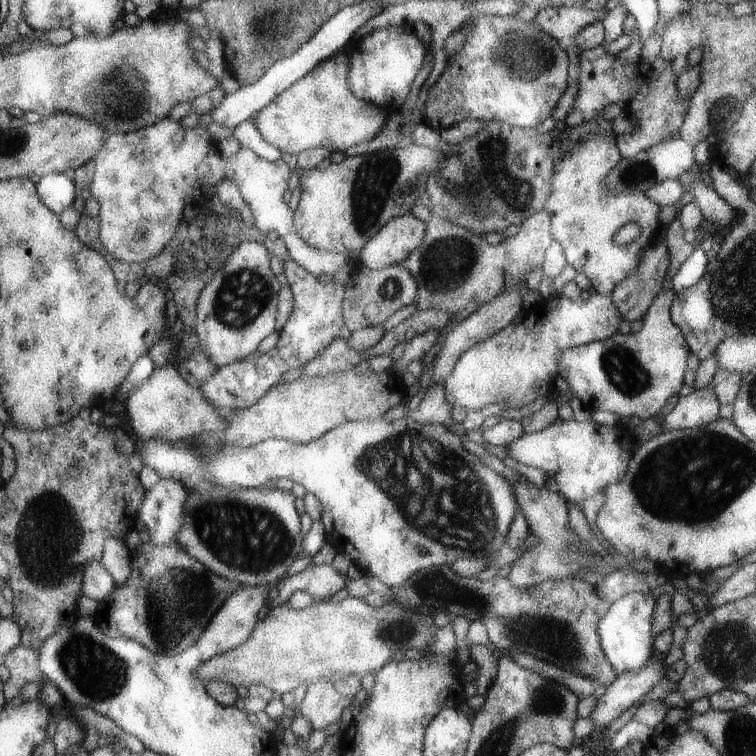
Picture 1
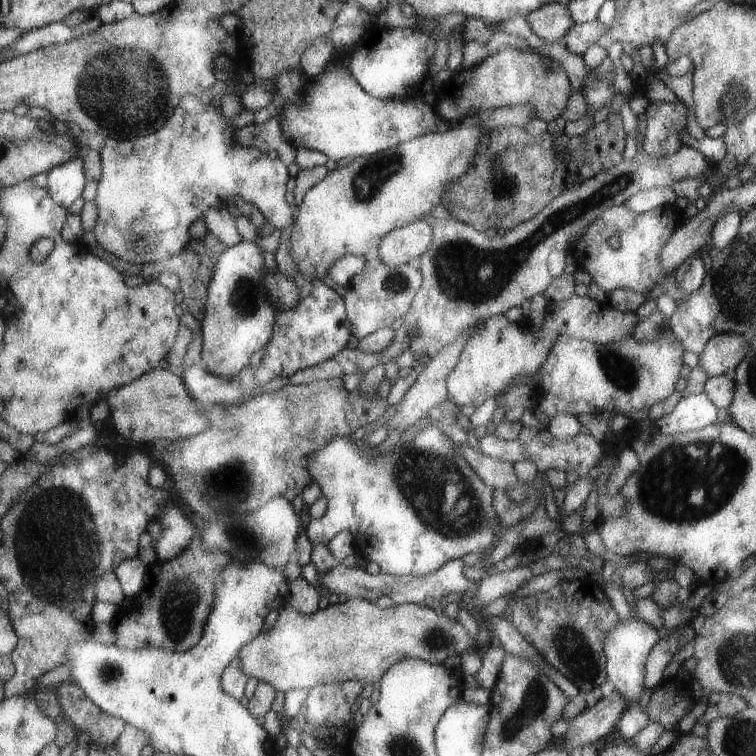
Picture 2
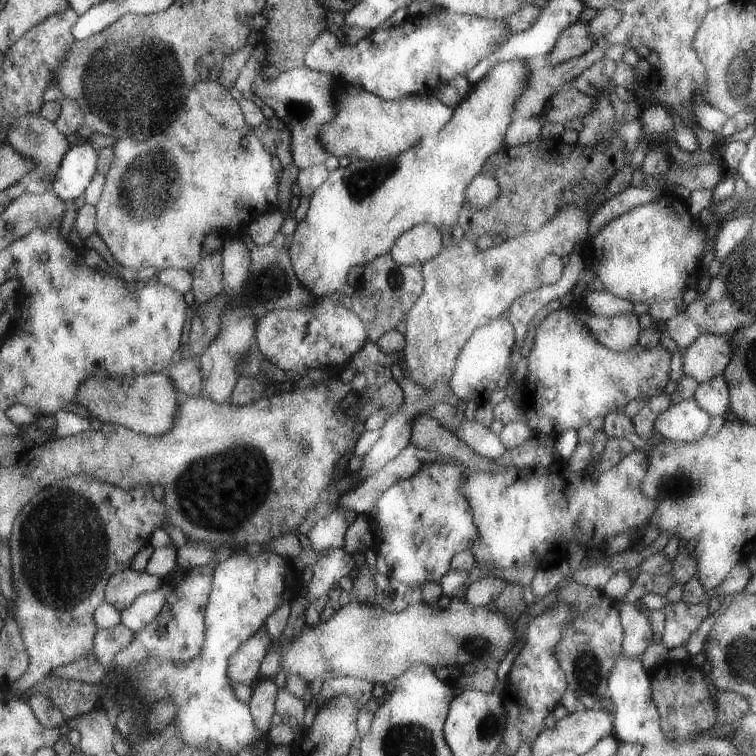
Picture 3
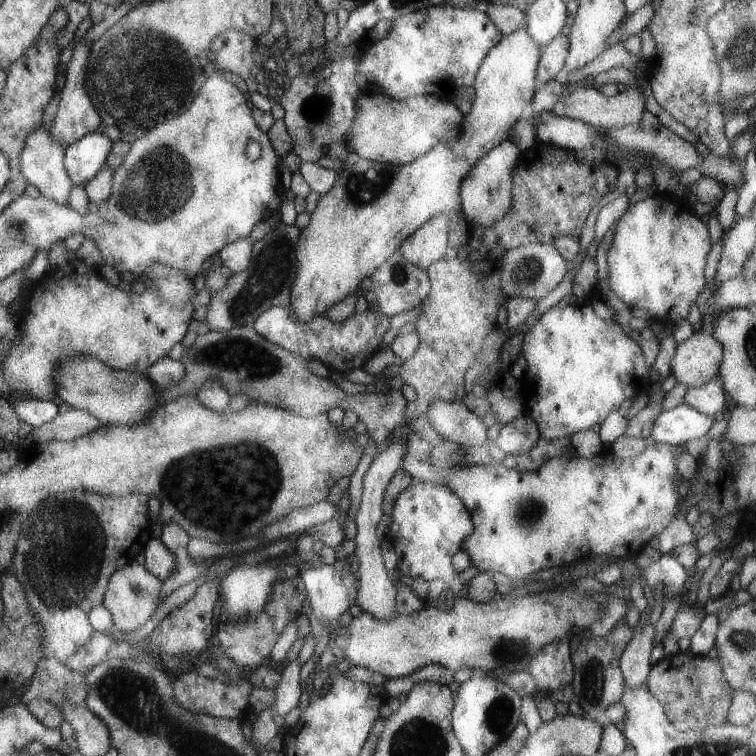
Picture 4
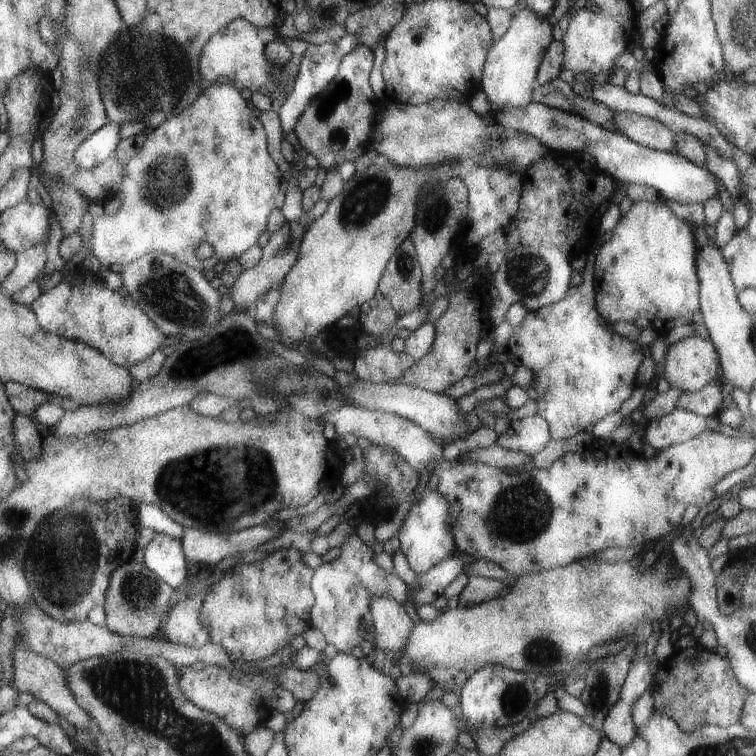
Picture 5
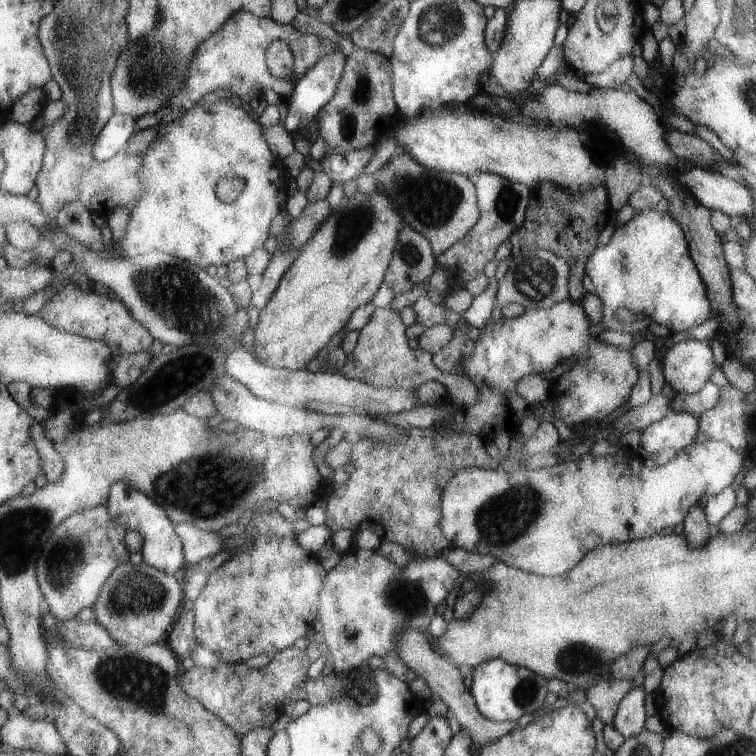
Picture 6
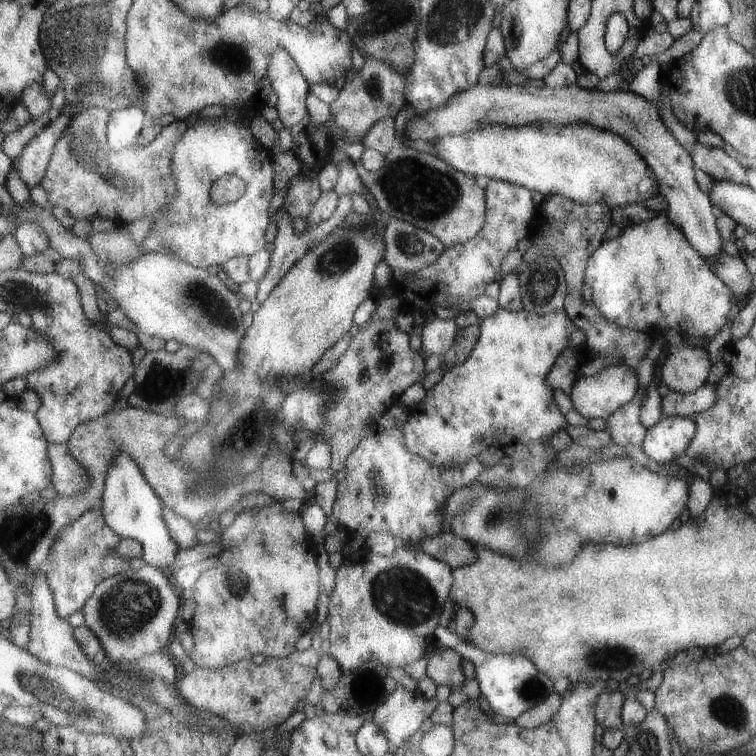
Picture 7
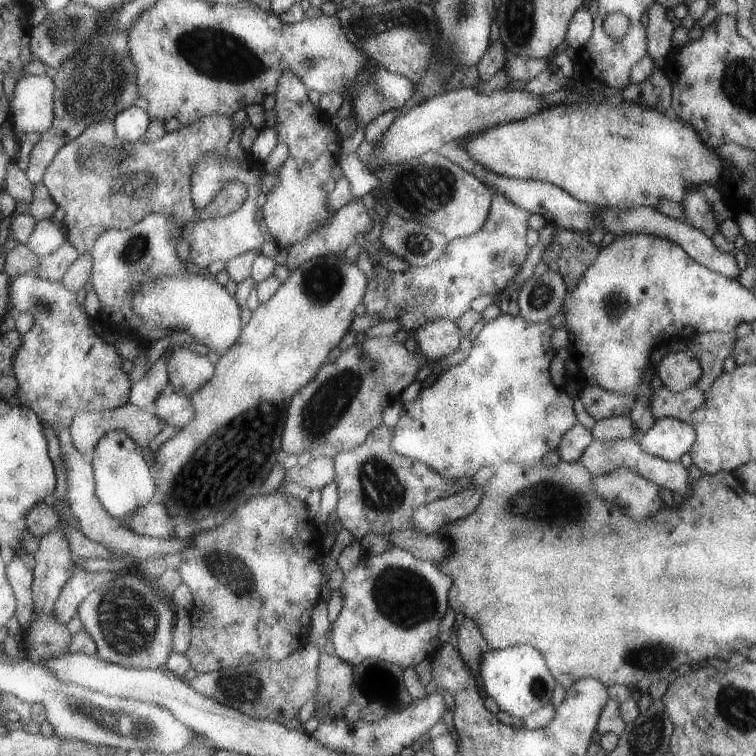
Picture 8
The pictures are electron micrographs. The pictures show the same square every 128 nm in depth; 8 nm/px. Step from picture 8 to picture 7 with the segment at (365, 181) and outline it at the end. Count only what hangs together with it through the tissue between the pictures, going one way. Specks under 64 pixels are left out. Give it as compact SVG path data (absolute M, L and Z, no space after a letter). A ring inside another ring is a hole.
M347 193L340 198L339 204L333 213L331 218L320 222L316 227L307 228L305 231L297 232L295 226L293 226L293 218L291 214L284 209L283 206L278 206L275 213L277 235L274 240L274 249L271 257L271 268L265 274L265 278L258 283L258 291L256 294L256 300L262 305L269 295L273 292L274 288L279 286L279 283L283 280L284 276L287 276L298 260L301 260L320 240L327 239L332 236L337 228L340 228L345 222L345 218L352 212L353 204L351 198L352 193Z

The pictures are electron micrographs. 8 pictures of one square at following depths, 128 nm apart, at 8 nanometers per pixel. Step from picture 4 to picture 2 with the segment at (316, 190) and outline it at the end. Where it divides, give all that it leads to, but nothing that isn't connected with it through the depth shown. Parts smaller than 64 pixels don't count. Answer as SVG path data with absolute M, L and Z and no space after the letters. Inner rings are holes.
M323 165L316 166L312 169L302 169L296 176L296 187L291 195L291 208L295 210L295 212L293 212L293 222L287 224L287 228L281 230L277 251L281 246L291 246L291 235L293 234L295 220L299 213L298 206L305 200L305 197L311 188L319 184L324 178L327 178L327 174L329 174L329 168Z

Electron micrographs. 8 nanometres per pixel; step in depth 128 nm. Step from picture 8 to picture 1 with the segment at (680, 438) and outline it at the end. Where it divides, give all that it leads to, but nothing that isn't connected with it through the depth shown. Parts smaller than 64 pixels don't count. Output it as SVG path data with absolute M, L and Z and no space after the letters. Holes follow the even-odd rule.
M709 387L693 389L686 396L679 397L673 410L660 420L661 429L696 429L718 419L719 402Z

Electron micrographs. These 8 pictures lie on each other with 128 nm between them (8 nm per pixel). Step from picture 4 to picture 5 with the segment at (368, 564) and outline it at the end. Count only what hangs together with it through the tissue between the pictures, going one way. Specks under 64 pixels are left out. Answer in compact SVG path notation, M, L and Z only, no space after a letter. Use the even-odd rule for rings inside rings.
M371 596L370 614L374 646L395 658L395 654L401 652L413 622L403 605L393 602L389 596Z

